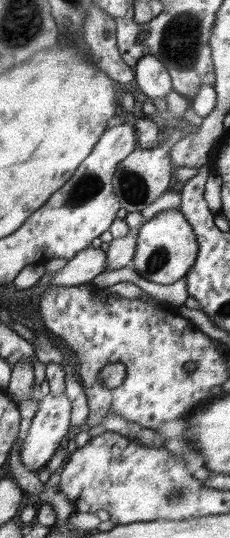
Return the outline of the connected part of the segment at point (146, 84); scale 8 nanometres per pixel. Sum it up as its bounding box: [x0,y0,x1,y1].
[135,55,173,100]

